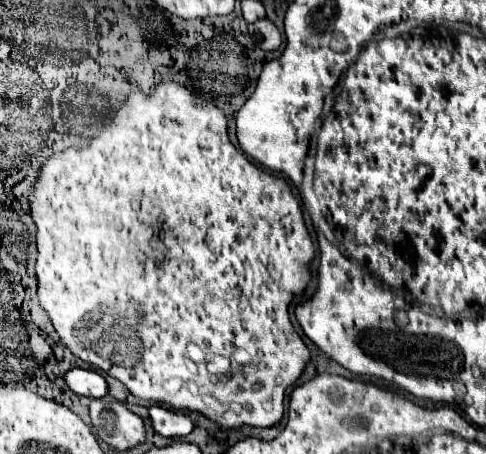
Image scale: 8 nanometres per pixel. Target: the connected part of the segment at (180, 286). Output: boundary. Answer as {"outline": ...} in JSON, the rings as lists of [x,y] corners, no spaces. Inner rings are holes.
{"outline":[[[161,81],[151,93],[143,93],[140,89],[131,91],[117,109],[115,109],[115,101],[113,102],[113,111],[108,121],[106,116],[105,124],[97,122],[95,129],[89,131],[87,145],[57,151],[41,165],[39,177],[27,201],[29,201],[33,223],[37,227],[35,275],[37,275],[39,303],[45,309],[63,345],[77,359],[89,363],[93,369],[103,371],[109,377],[119,379],[129,389],[129,393],[135,395],[137,399],[155,401],[173,411],[201,413],[221,429],[241,429],[241,427],[263,429],[263,427],[275,427],[281,421],[285,389],[301,377],[311,357],[307,345],[291,325],[289,305],[295,297],[299,297],[307,289],[311,281],[311,263],[315,259],[315,247],[305,227],[301,205],[291,193],[289,183],[283,177],[261,171],[231,145],[227,135],[227,119],[215,103],[193,97],[189,89],[177,81]],[[157,221],[161,221],[163,225],[163,231],[159,235],[151,233],[151,229],[147,227],[147,223],[157,223]],[[155,239],[169,251],[163,267],[157,267],[155,261],[147,257],[147,251],[151,249],[151,243]],[[237,351],[243,351],[247,359],[253,359],[253,363],[231,361],[229,373],[211,375],[207,365],[215,355],[237,353]]]}

